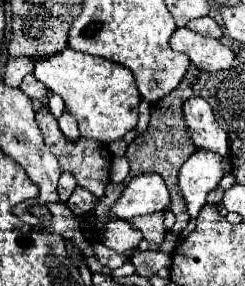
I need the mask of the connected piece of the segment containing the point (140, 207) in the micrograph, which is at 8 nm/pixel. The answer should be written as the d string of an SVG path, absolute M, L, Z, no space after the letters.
M141 174L129 182L127 190L113 204L111 216L131 220L135 216L167 208L169 208L169 190L165 186L165 180L157 174Z

